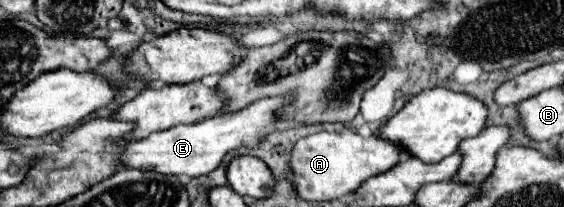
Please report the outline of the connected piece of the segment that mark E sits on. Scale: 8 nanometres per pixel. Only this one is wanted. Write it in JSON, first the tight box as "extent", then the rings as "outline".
{"extent":[120,98,284,176],"outline":[[[262,98],[238,112],[218,114],[214,118],[200,120],[196,124],[182,124],[162,132],[154,132],[144,140],[126,144],[120,162],[126,168],[136,168],[142,172],[160,172],[160,174],[174,174],[174,176],[202,176],[212,172],[222,158],[238,148],[238,146],[258,146],[258,142],[272,130],[276,124],[274,112],[284,104],[280,98]]]}

